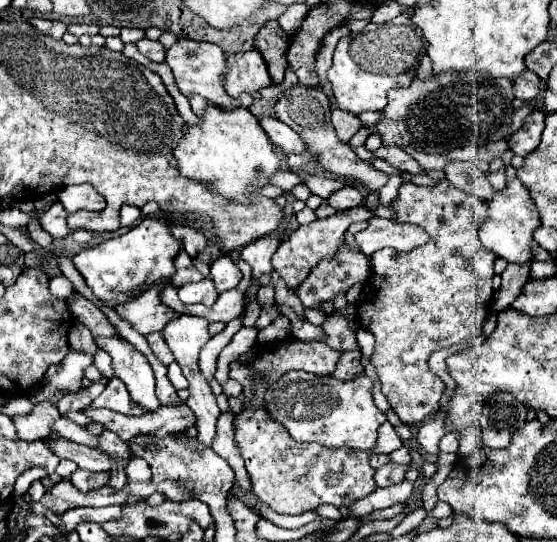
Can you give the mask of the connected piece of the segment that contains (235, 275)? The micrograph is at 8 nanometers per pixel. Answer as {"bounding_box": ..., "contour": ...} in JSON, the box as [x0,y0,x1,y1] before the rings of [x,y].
{"bounding_box":[210,254,242,292],"contour":[[[224,254],[224,256],[220,256],[220,260],[212,262],[210,274],[212,274],[212,280],[214,280],[218,292],[236,288],[242,278],[242,272],[238,270],[238,266],[234,264],[234,260],[228,254]]]}

